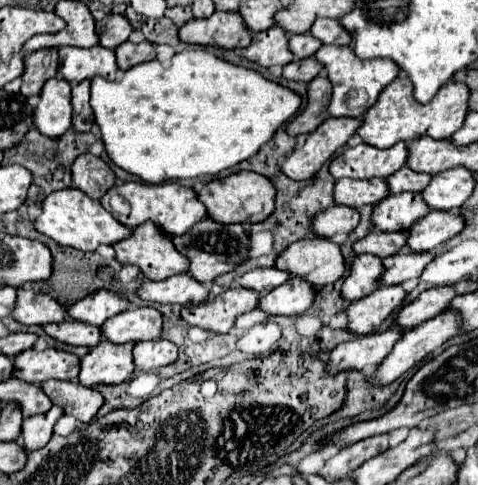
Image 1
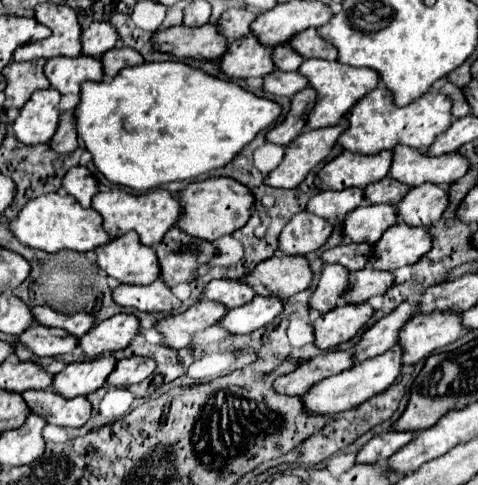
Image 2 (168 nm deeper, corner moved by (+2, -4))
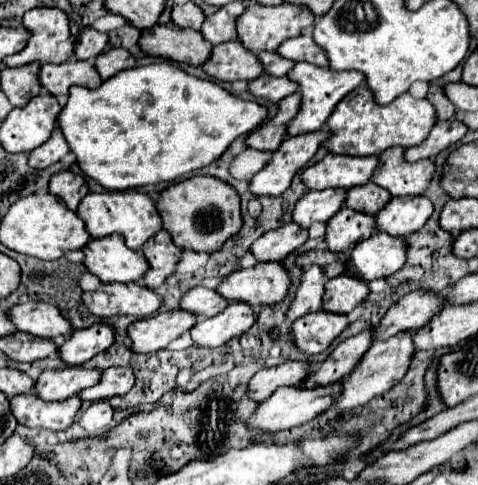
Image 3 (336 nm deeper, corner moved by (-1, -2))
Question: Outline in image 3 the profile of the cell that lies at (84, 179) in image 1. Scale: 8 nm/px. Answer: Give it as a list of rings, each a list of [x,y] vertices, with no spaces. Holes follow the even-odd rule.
[[[57,172],[51,182],[49,182],[49,192],[59,196],[67,208],[71,210],[77,210],[79,202],[83,200],[83,196],[89,194],[89,188],[85,184],[85,178],[81,174],[75,174],[75,172]]]

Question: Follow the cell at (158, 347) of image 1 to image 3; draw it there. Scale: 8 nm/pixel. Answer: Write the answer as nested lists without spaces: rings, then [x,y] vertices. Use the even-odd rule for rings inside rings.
[[[107,368],[103,370],[103,376],[99,384],[83,390],[79,396],[83,400],[101,400],[101,398],[111,398],[117,394],[127,394],[135,384],[135,374],[129,368]]]

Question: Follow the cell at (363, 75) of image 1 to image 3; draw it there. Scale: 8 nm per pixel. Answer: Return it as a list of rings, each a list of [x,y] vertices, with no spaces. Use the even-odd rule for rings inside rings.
[[[297,62],[293,66],[293,70],[289,70],[287,78],[299,82],[301,86],[301,108],[297,112],[297,116],[291,120],[291,124],[287,126],[287,136],[297,136],[297,134],[305,134],[305,132],[315,132],[321,130],[323,124],[327,122],[327,118],[333,114],[335,106],[355,88],[359,88],[363,82],[363,74],[355,72],[355,70],[343,70],[343,72],[335,72],[331,68],[319,68],[315,64],[309,62]]]

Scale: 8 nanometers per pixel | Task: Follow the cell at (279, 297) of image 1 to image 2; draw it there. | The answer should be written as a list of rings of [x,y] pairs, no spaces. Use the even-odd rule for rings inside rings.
[[[256,296],[248,304],[228,310],[218,320],[218,326],[222,326],[230,334],[250,334],[270,324],[280,312],[282,312],[282,302],[278,298]]]

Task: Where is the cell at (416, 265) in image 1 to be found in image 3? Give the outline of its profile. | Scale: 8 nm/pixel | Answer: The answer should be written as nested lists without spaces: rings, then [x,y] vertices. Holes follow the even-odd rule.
[[[343,274],[339,278],[327,280],[323,310],[349,314],[367,296],[369,296],[369,284],[365,280],[359,280],[359,276],[353,276],[353,274]]]

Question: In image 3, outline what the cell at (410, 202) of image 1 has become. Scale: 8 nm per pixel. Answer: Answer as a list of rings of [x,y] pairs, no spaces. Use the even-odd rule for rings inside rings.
[[[343,208],[335,218],[327,222],[325,240],[331,252],[349,254],[357,242],[369,238],[375,232],[375,214],[359,214],[357,210]]]

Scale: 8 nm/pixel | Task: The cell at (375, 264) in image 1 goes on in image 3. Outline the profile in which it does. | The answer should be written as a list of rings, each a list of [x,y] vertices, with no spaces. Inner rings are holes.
[[[319,266],[305,268],[305,274],[301,278],[301,286],[297,290],[295,302],[291,304],[287,318],[293,322],[301,318],[303,314],[311,314],[319,310],[319,302],[323,302],[323,286],[325,286],[325,274]]]

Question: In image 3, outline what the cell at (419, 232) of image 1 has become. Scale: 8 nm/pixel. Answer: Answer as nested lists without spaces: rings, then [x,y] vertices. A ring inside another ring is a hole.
[[[375,232],[371,238],[359,242],[349,254],[349,272],[371,282],[381,276],[391,276],[403,268],[407,260],[405,238],[391,238],[391,234]]]

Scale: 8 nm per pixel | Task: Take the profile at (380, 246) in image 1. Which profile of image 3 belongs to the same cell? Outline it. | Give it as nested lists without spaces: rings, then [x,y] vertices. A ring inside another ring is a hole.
[[[311,250],[297,258],[297,264],[307,268],[311,264],[319,264],[325,270],[327,278],[335,278],[347,272],[349,258],[345,254],[331,254],[329,250]]]

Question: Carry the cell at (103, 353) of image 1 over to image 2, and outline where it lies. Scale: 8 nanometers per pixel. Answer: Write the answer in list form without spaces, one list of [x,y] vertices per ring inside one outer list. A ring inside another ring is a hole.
[[[110,354],[100,356],[96,360],[68,364],[52,380],[54,392],[66,400],[74,396],[86,396],[90,392],[96,392],[100,386],[104,386],[104,380],[108,378],[114,366],[116,366],[116,360]]]

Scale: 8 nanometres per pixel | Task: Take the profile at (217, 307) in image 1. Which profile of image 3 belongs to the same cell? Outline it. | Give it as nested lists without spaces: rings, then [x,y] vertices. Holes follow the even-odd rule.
[[[171,310],[151,318],[135,320],[129,326],[129,338],[133,340],[131,348],[141,354],[163,350],[169,346],[169,342],[189,332],[197,320],[199,318],[195,318],[195,314],[187,314],[185,310]]]

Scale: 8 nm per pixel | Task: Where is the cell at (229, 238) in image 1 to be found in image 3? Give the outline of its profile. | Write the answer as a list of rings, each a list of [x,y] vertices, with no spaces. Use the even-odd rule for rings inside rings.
[[[161,230],[147,244],[141,246],[141,252],[147,256],[147,260],[151,264],[151,270],[143,276],[143,282],[149,288],[157,290],[175,272],[177,262],[181,260],[181,254],[185,250],[179,250],[179,246],[173,244],[171,234],[167,234],[167,230]]]

